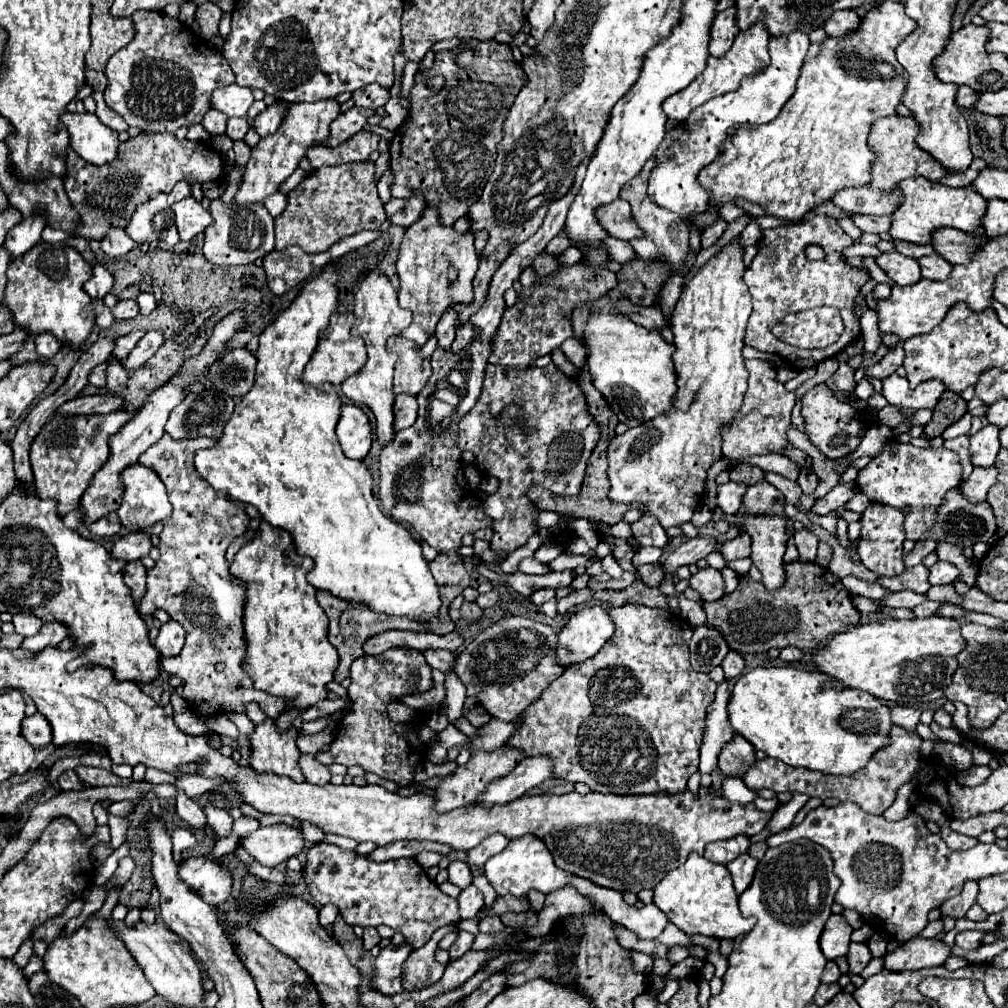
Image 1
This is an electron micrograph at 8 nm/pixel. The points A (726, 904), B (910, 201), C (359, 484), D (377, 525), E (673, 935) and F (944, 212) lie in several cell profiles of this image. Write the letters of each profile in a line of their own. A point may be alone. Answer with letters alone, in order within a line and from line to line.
A
B F
C D
E

